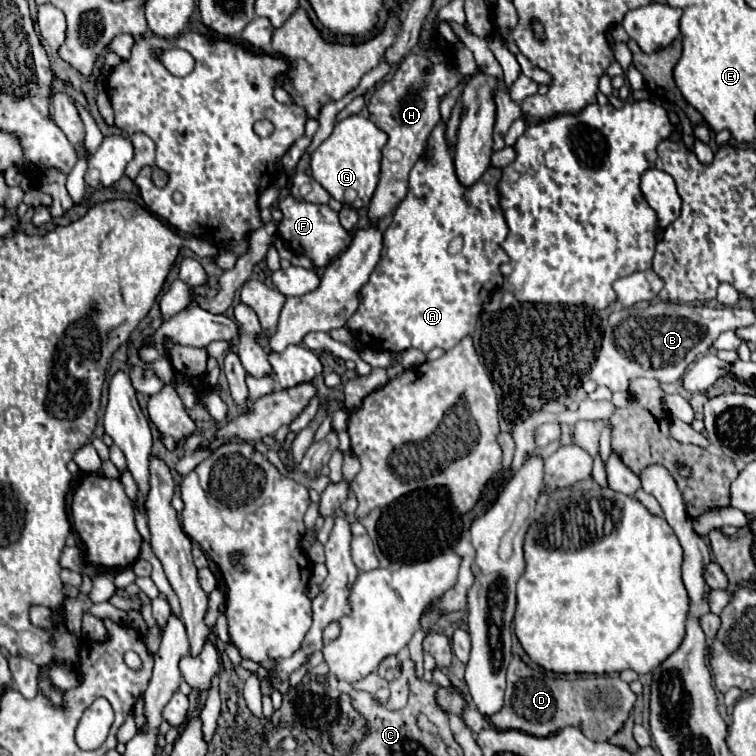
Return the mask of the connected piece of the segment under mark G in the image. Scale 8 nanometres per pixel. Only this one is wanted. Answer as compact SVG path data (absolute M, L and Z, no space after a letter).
M350 115L336 123L332 135L312 153L312 177L336 199L354 209L366 207L376 191L380 179L380 157L388 137L370 119Z

